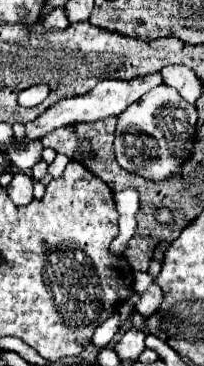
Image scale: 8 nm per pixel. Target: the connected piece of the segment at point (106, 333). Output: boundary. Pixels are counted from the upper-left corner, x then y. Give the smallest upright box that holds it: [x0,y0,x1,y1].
[92,309,120,347]

